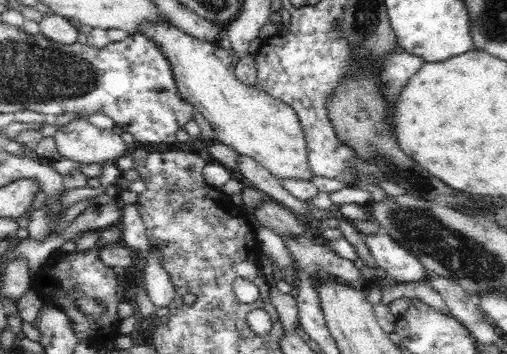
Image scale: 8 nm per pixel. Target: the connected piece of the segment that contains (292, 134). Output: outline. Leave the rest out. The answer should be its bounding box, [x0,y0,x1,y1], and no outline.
[140,23,314,181]

